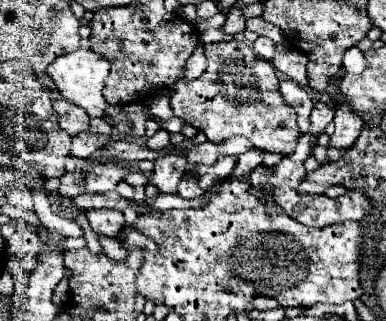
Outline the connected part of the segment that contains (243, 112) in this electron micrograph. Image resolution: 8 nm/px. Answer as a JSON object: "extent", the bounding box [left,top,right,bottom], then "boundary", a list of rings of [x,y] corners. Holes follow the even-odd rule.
{"extent":[173,39,301,156],"boundary":[[[237,39],[205,45],[205,57],[207,69],[199,79],[193,83],[177,81],[173,85],[173,113],[203,131],[213,143],[221,143],[231,135],[241,135],[249,139],[255,149],[284,156],[292,154],[301,134],[295,111],[281,103],[275,67],[259,59],[247,43]],[[225,69],[235,69],[235,73]]]}

